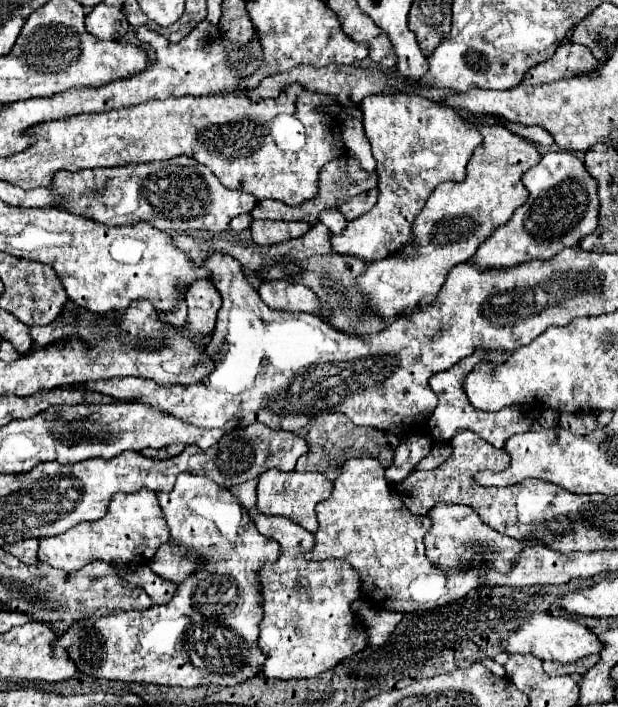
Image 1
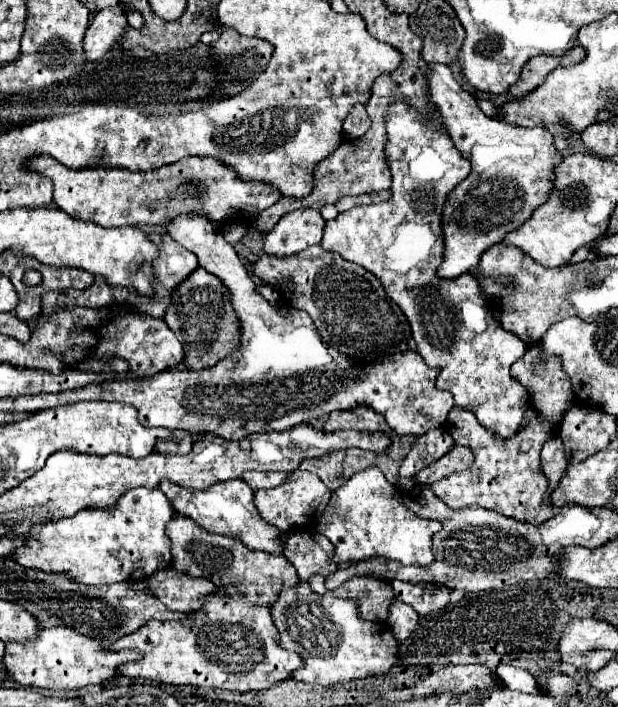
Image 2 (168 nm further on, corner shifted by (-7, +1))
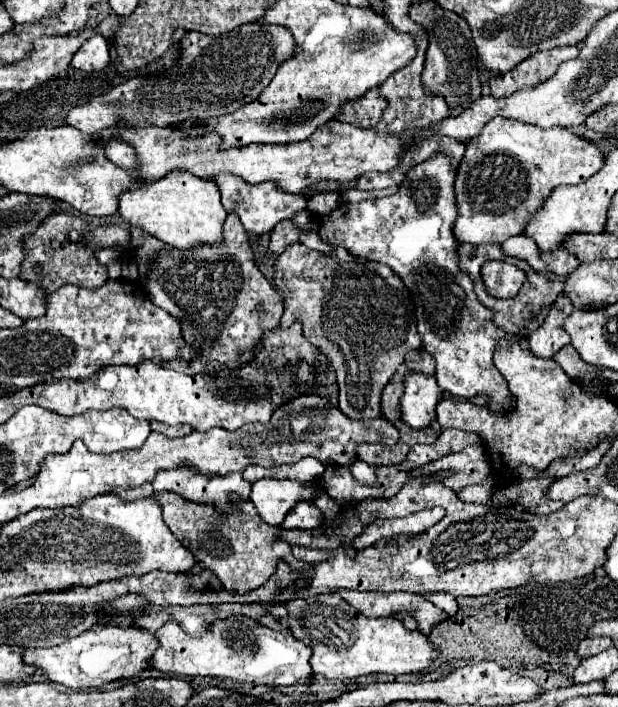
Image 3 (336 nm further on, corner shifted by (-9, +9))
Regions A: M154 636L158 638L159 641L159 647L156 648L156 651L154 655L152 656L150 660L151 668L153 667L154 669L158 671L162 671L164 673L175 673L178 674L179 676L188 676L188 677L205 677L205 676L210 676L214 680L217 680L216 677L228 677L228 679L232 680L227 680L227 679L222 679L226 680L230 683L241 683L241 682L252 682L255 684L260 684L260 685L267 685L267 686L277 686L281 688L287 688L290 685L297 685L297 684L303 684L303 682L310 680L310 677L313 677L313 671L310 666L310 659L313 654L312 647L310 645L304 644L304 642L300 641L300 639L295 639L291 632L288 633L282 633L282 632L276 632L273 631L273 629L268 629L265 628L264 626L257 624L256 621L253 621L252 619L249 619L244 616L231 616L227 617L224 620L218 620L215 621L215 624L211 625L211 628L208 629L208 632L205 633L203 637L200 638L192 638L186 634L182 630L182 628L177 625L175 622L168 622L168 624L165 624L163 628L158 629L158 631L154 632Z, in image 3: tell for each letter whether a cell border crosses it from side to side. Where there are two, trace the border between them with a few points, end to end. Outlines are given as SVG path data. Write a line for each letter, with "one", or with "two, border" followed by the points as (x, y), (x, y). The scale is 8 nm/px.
A: one

